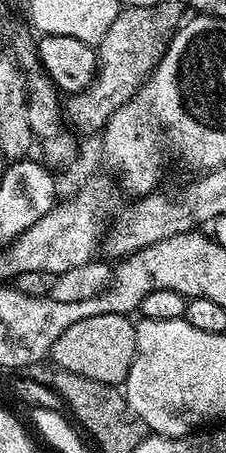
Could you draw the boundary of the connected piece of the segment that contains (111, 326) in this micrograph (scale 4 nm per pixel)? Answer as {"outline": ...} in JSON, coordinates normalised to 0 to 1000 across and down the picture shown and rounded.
{"outline":[[[447,693],[389,698],[389,706],[336,706],[319,724],[283,724],[283,733],[265,733],[248,759],[221,770],[235,806],[482,852],[553,845],[602,777],[602,720],[575,709],[553,693]]]}

